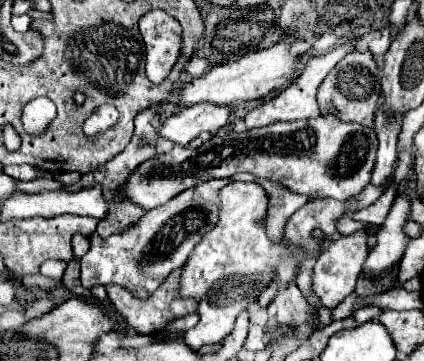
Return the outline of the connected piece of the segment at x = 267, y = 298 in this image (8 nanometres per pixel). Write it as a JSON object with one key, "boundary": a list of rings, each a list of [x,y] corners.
{"boundary":[[[272,281],[270,285],[261,293],[258,298],[258,304],[262,308],[266,308],[271,300],[275,297],[279,290],[279,283],[277,281]]]}

